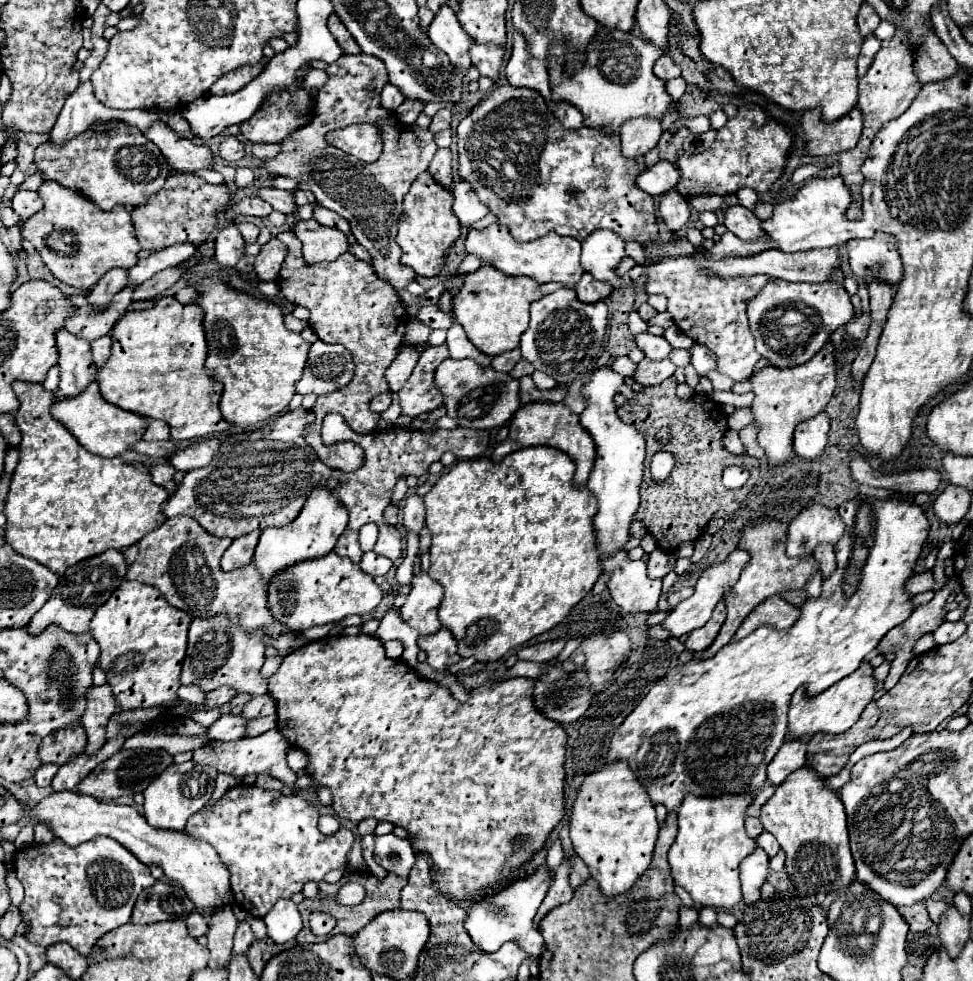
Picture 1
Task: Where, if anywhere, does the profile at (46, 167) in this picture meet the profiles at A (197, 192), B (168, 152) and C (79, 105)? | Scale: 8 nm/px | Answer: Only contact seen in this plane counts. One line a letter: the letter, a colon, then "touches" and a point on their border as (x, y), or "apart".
A: touches (152, 195)
B: touches (158, 149)
C: touches (64, 141)

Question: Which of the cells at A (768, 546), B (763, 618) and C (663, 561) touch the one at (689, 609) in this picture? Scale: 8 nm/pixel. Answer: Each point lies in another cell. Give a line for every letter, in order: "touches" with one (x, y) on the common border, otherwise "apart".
A: touches (740, 571)
B: apart
C: apart

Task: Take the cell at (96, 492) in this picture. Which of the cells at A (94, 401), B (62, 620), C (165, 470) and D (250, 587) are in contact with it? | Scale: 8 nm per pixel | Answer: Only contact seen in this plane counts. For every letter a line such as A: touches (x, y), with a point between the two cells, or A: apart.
A: touches (76, 438)
B: touches (90, 557)
C: touches (156, 483)
D: touches (152, 530)

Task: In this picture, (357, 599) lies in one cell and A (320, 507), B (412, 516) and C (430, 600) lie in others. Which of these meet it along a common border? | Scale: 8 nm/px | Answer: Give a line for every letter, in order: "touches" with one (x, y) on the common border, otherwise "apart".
A: touches (299, 561)
B: apart
C: apart

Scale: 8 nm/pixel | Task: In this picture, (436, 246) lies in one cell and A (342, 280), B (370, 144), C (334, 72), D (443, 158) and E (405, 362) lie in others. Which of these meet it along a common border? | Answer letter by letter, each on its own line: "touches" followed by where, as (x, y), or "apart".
A: apart
B: apart
C: touches (397, 227)
D: touches (436, 181)
E: apart

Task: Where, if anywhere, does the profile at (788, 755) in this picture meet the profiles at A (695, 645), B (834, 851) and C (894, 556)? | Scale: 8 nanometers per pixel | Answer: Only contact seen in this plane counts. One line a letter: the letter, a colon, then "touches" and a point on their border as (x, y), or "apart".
A: apart
B: touches (789, 774)
C: touches (773, 757)

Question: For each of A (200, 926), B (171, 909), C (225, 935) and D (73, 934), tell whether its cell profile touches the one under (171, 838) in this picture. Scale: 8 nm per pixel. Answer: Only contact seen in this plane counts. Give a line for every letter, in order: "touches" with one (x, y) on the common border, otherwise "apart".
A: touches (200, 911)
B: touches (186, 893)
C: touches (217, 908)
D: touches (110, 838)

